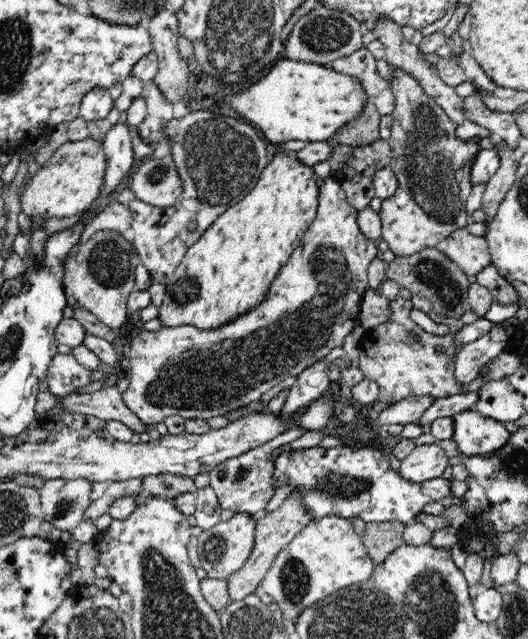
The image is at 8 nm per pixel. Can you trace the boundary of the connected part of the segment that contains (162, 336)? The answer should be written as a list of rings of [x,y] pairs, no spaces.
[[[331,174],[323,179],[322,185],[318,186],[318,207],[316,217],[308,231],[302,236],[300,245],[293,251],[292,256],[284,267],[280,268],[274,282],[271,283],[267,297],[264,298],[256,307],[247,311],[244,315],[239,315],[230,323],[224,324],[222,327],[213,330],[200,330],[191,325],[178,327],[162,326],[158,331],[147,331],[142,329],[138,336],[129,341],[130,348],[128,359],[130,360],[130,382],[129,387],[122,393],[124,403],[142,422],[146,429],[152,428],[155,423],[160,423],[168,415],[180,415],[186,419],[208,419],[208,417],[216,417],[216,415],[224,416],[232,409],[244,407],[252,401],[260,400],[263,393],[266,393],[272,387],[276,387],[286,376],[296,376],[302,373],[306,368],[316,363],[318,359],[323,359],[334,349],[340,347],[344,337],[350,333],[350,329],[358,324],[358,305],[364,295],[364,291],[368,289],[368,266],[371,261],[380,256],[382,246],[375,240],[368,239],[358,228],[358,210],[352,207],[346,199],[345,191],[342,189],[340,182]]]

